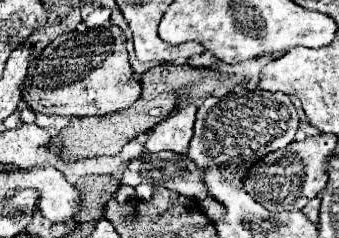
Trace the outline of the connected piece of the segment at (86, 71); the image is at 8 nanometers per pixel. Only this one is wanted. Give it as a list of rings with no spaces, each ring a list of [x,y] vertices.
[[[118,26],[86,28],[58,36],[28,68],[26,82],[22,82],[22,100],[36,114],[104,116],[130,108],[138,98],[140,80],[130,68],[126,36]]]

